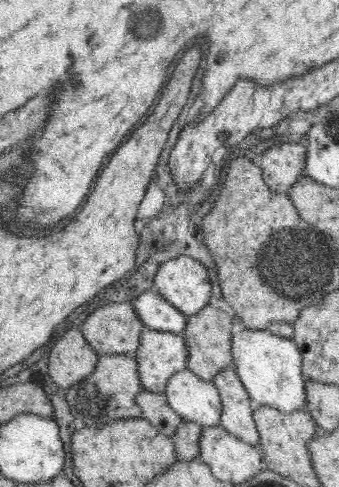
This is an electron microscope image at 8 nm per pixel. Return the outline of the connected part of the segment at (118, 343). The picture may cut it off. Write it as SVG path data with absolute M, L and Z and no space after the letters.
M131 301L109 303L90 313L82 324L82 334L99 355L132 356L139 347L145 325L135 314Z

